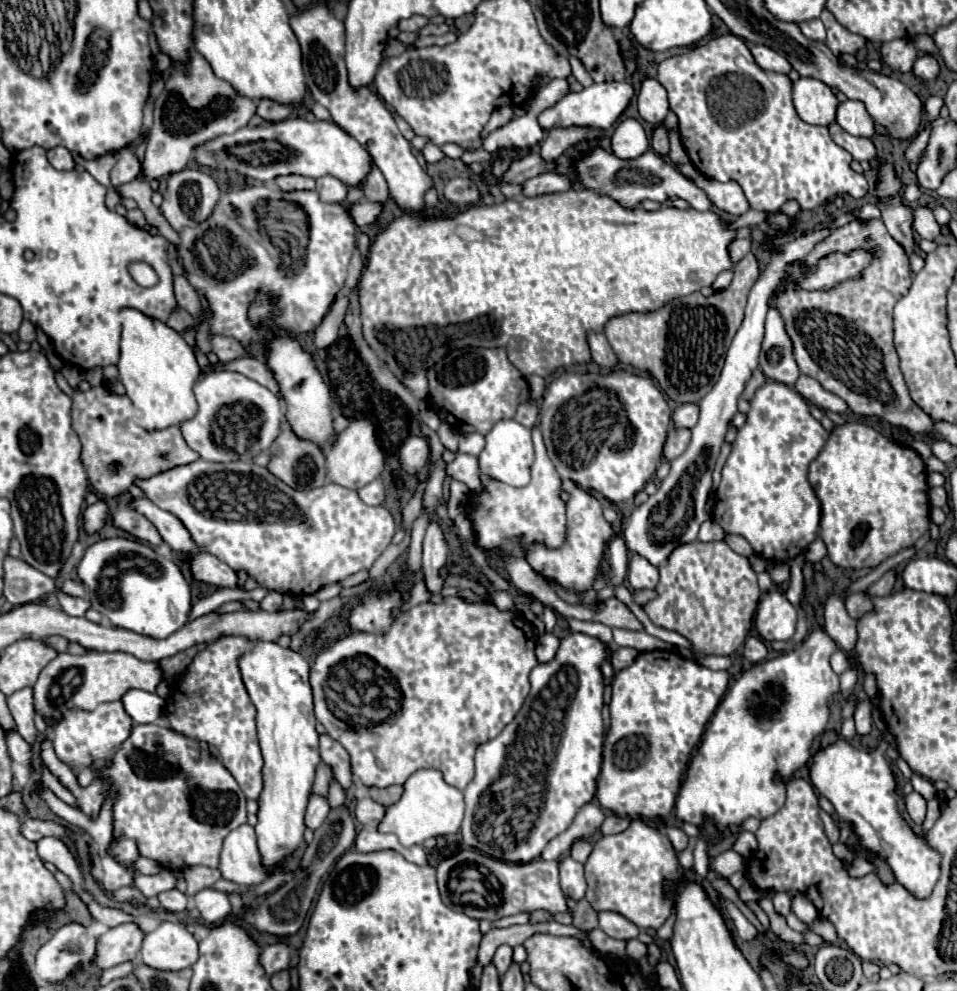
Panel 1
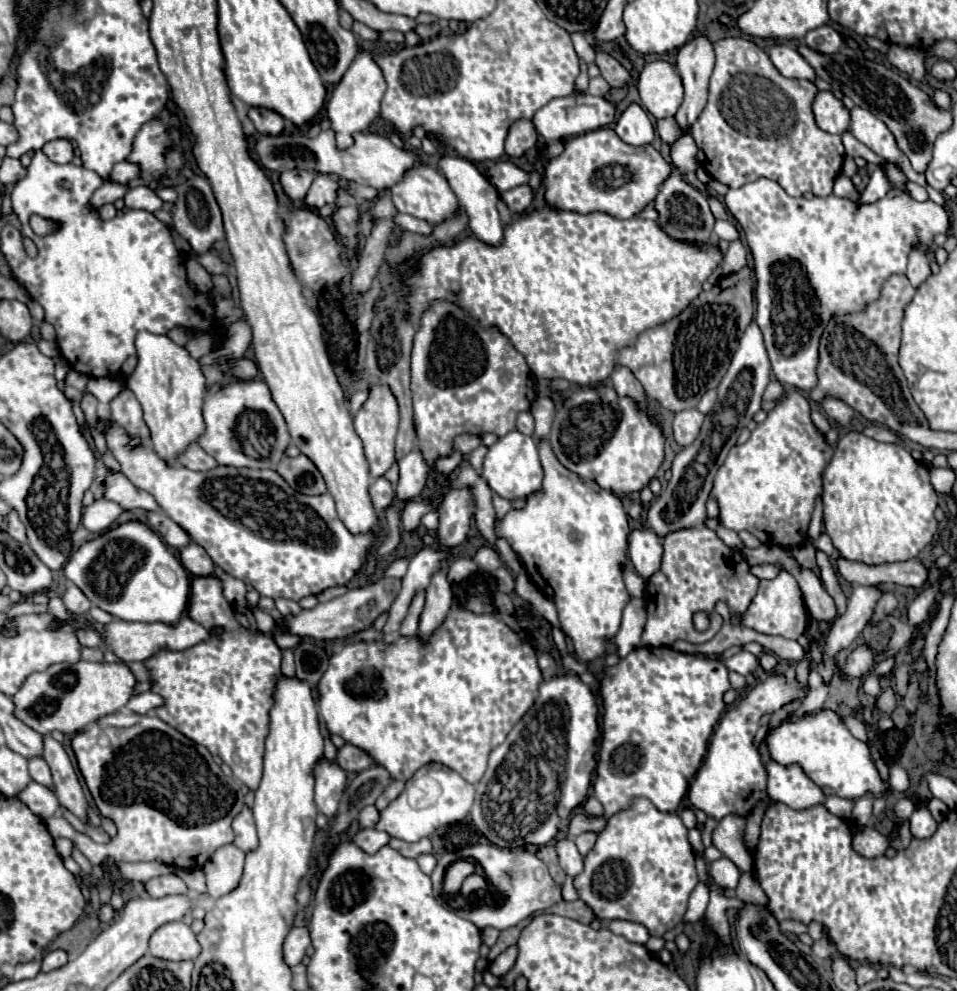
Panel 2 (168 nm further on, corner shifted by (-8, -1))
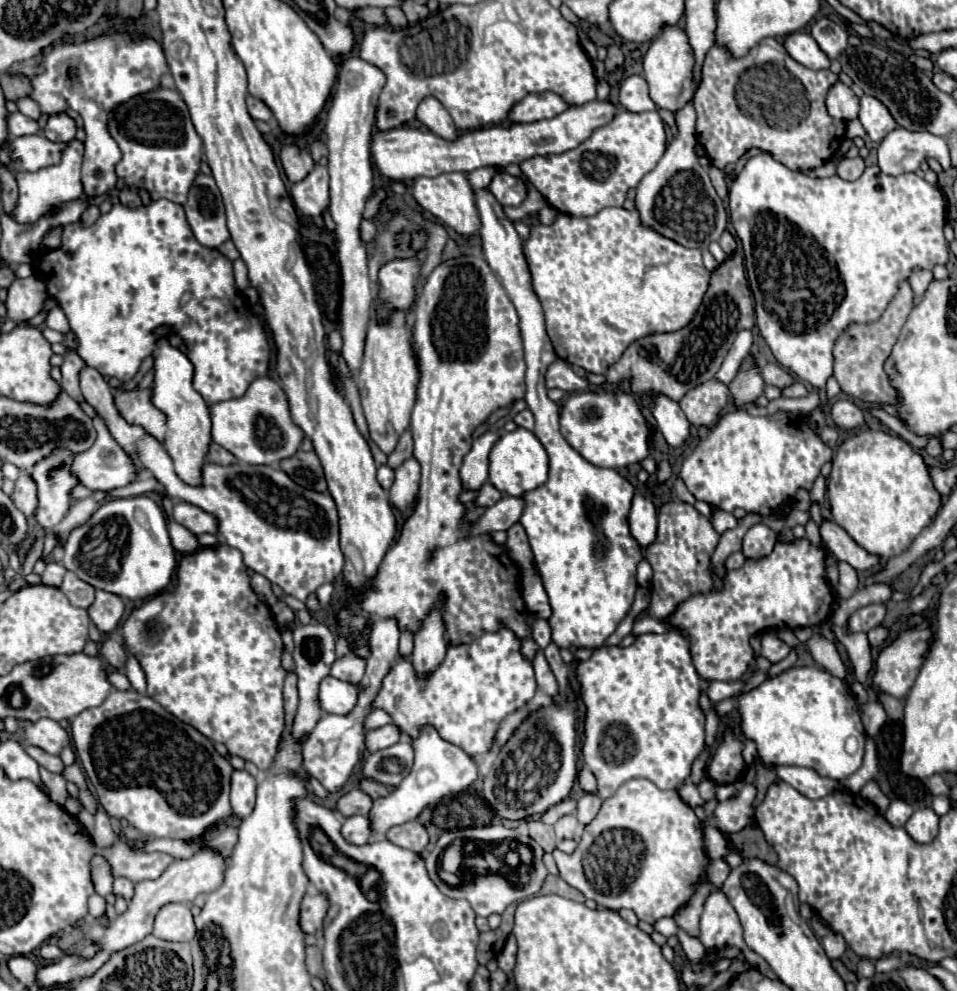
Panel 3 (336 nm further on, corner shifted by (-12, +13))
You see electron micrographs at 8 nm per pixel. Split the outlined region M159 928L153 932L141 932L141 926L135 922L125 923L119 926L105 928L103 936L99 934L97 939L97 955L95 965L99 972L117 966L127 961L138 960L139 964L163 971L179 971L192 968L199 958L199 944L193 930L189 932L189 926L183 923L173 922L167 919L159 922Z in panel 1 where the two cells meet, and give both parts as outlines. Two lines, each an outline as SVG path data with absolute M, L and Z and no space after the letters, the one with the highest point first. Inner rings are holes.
M167 919L165 922L159 922L159 928L153 932L145 932L144 940L141 945L138 962L144 966L163 971L179 971L192 968L199 958L199 944L193 930L189 932L189 926L183 923L173 922Z
M135 922L125 923L119 926L105 928L103 936L99 934L97 939L97 955L95 965L99 972L117 966L117 964L126 963L127 961L138 960L140 955L141 945L144 940L145 930L141 932L141 926L136 925Z

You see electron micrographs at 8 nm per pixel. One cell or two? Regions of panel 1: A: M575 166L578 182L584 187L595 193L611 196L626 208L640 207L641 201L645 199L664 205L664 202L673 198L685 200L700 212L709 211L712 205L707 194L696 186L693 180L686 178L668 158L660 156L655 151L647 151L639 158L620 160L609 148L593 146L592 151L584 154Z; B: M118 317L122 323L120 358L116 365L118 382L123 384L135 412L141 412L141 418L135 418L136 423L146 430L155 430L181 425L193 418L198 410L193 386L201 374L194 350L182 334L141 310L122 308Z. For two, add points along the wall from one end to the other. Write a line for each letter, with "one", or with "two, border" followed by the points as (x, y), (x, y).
A: one
B: one

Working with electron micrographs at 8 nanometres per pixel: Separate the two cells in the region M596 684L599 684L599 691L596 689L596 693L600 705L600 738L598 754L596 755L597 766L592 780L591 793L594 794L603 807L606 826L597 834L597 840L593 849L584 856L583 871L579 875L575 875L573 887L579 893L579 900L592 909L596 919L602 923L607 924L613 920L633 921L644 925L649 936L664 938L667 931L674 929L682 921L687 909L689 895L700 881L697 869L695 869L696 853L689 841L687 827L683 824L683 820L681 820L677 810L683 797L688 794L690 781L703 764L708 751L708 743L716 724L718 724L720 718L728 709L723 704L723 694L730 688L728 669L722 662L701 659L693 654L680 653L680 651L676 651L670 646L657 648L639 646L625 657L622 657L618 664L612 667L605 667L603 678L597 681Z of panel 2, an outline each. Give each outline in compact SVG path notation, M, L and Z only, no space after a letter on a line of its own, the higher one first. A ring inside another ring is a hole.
M639 646L625 657L622 657L618 664L612 667L605 667L603 678L597 681L596 684L599 684L599 691L596 689L596 693L600 705L600 738L598 754L596 755L597 766L592 780L591 793L600 801L604 810L604 818L609 818L617 811L630 806L630 801L634 797L649 799L659 811L677 812L681 800L688 794L690 781L703 764L714 728L728 709L723 704L723 694L730 688L727 667L719 661L701 659L693 654L680 653L680 651L676 651L670 646L657 648Z
M634 797L630 806L606 818L606 826L597 834L593 849L584 856L583 871L575 875L573 887L596 919L607 924L613 920L641 923L649 936L664 938L667 931L682 921L688 899L700 881L697 875L696 853L688 838L688 830L677 812L664 812L644 797Z

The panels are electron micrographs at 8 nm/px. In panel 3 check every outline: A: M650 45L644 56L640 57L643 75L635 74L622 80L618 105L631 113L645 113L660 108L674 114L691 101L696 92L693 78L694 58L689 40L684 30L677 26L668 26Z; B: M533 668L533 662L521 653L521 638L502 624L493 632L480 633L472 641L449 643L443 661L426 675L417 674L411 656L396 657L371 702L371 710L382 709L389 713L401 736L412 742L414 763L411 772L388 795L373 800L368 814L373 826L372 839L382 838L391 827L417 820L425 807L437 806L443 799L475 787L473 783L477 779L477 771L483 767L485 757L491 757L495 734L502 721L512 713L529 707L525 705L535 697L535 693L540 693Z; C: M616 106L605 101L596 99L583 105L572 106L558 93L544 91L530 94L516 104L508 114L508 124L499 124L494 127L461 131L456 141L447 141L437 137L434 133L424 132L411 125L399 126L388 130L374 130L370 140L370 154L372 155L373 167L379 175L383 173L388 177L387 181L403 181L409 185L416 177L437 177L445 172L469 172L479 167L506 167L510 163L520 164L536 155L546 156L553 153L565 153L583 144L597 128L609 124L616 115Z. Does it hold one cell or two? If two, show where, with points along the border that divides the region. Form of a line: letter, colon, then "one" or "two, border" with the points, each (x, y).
A: two, border (643, 75), (647, 83), (650, 99), (658, 107)
B: two, border (411, 741), (418, 736), (423, 726), (429, 725), (445, 740), (456, 744), (480, 767)
C: two, border (572, 106), (551, 118), (543, 118), (533, 122), (509, 123)

